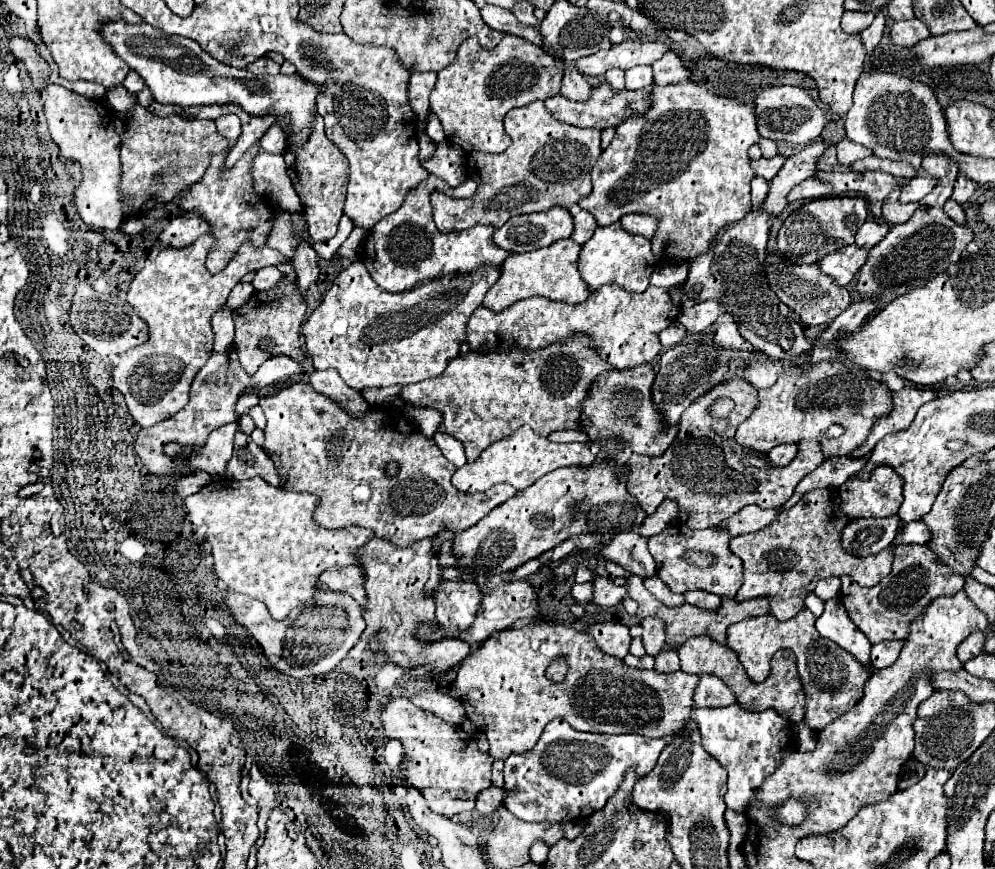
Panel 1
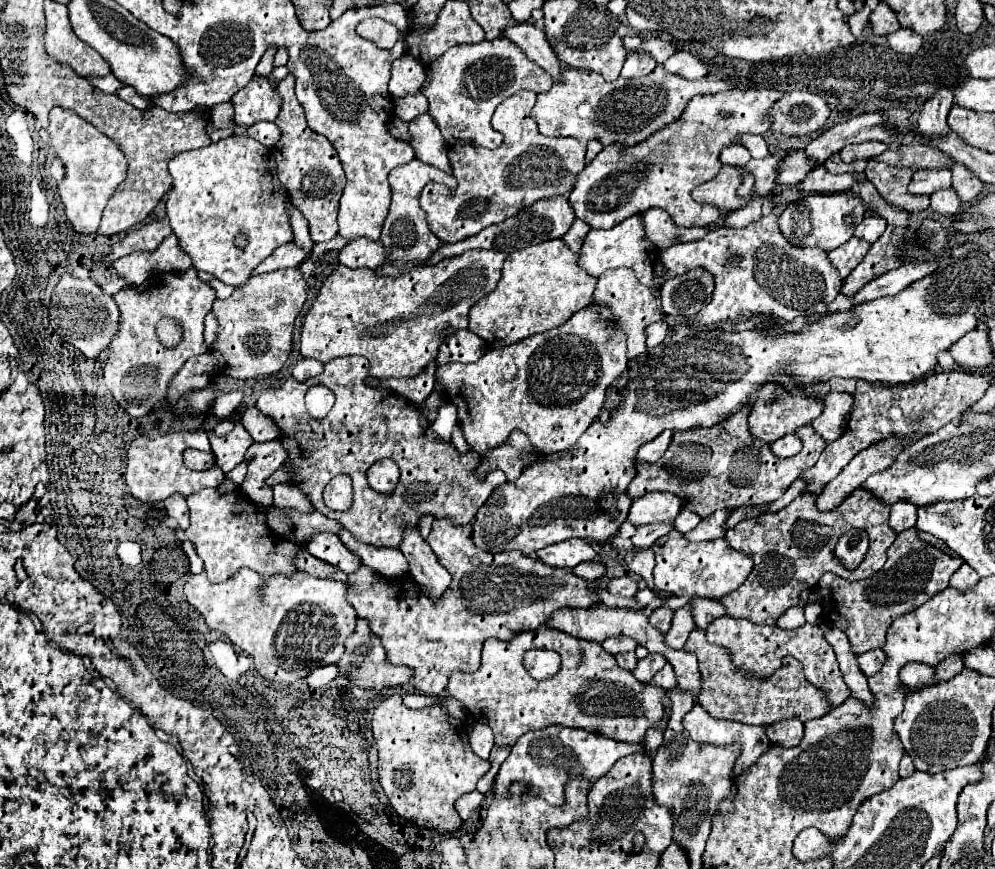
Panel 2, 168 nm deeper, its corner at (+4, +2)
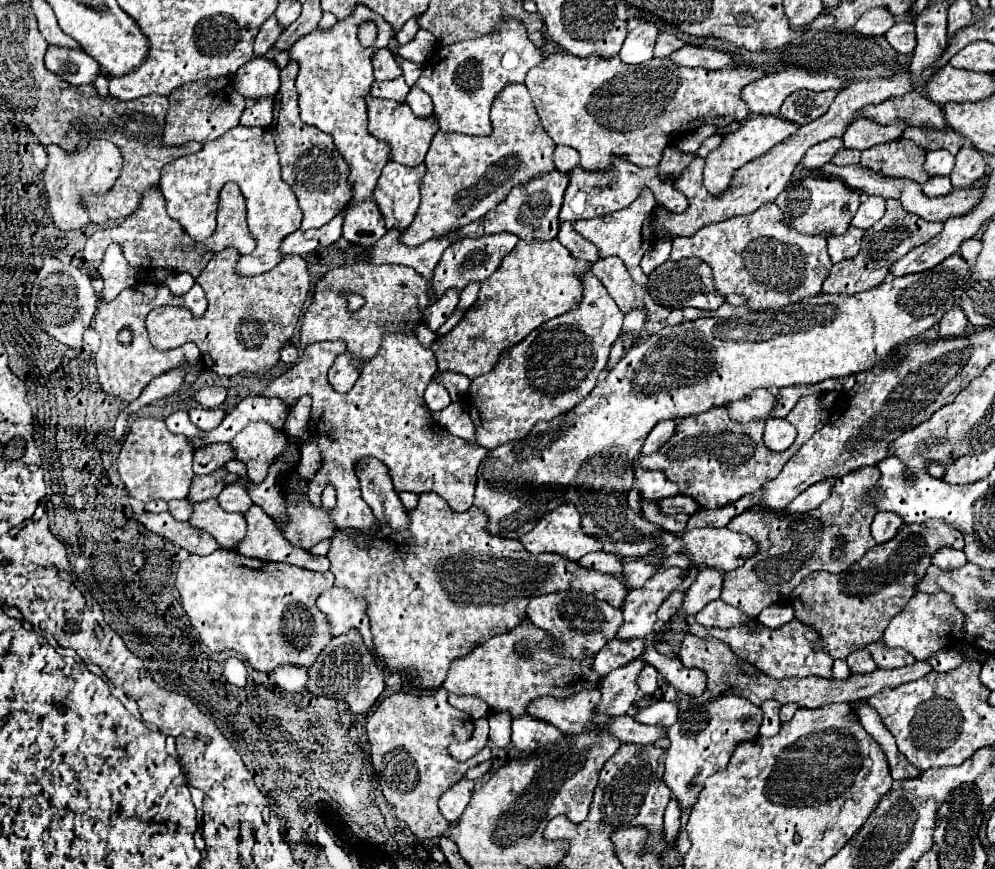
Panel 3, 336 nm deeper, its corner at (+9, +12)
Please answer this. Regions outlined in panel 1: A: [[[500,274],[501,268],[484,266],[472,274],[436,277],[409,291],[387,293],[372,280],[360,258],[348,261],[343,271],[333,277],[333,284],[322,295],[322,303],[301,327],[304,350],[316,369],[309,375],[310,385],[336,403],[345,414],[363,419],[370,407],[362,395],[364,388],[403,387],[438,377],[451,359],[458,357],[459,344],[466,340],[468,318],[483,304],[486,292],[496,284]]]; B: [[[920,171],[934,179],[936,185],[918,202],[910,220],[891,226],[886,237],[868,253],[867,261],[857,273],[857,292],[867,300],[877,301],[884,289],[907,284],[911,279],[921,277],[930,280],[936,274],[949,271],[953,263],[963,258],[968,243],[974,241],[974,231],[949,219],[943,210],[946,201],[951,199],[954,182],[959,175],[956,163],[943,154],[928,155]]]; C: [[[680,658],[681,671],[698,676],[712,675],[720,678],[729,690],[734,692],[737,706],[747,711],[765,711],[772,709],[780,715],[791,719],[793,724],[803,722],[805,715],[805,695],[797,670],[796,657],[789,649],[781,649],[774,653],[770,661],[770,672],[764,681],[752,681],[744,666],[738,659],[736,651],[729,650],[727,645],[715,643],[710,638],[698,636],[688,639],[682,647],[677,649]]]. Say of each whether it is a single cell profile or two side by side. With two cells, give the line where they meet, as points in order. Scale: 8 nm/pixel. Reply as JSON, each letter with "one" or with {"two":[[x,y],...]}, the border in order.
{"A":{"two":[[316,370],[333,369],[348,385],[361,392]]},"B":"one","C":"one"}

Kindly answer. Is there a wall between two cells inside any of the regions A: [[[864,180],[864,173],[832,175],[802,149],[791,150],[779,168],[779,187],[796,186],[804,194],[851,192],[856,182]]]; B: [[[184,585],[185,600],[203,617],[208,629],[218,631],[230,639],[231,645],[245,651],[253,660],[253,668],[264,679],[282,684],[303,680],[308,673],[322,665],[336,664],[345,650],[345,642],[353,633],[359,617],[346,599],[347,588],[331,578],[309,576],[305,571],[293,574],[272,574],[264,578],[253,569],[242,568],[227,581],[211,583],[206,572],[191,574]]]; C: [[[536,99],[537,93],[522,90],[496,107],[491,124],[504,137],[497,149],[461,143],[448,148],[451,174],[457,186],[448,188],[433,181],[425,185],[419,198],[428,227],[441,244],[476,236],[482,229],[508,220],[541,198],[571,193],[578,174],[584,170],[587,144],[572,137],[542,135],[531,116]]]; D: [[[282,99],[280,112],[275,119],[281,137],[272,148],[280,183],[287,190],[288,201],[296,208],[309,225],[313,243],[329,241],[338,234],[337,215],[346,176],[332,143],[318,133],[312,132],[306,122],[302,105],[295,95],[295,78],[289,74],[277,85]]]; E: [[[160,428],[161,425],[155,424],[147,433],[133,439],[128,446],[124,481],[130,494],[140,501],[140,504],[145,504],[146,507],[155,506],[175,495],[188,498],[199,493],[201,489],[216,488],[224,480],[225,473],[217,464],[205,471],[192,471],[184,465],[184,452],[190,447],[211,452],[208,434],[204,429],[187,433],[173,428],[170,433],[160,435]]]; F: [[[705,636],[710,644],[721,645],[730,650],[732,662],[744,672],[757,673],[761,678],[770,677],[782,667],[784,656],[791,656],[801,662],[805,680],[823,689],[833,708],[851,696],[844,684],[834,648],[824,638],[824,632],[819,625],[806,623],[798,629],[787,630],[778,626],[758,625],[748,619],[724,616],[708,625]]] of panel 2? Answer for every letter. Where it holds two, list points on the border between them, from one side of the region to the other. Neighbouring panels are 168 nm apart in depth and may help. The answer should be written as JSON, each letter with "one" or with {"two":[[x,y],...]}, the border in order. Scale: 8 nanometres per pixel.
{"A":{"two":[[821,165],[814,168],[797,186]]},"B":"one","C":"one","D":"one","E":"one","F":"one"}

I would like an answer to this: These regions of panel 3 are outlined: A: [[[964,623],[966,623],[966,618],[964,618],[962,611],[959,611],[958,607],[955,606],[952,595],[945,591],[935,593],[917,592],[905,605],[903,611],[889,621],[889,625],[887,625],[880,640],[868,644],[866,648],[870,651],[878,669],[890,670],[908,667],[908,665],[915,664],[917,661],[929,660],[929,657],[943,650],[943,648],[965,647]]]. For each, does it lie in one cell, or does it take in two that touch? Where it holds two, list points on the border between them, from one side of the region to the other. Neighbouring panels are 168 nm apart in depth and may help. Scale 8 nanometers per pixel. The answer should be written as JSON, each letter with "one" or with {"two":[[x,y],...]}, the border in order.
{"A":{"two":[[880,640],[881,644],[885,647],[903,648],[917,660]]}}

